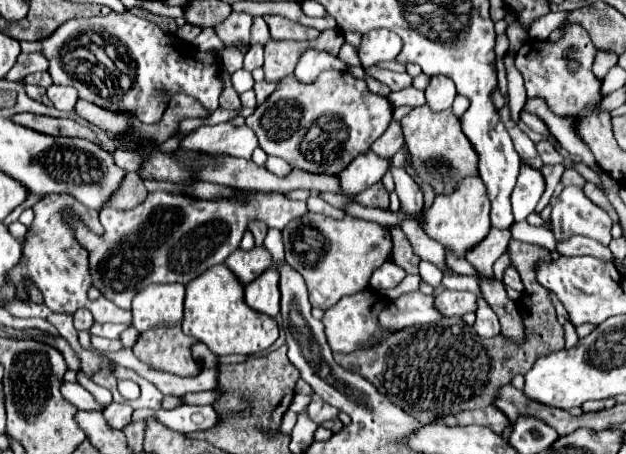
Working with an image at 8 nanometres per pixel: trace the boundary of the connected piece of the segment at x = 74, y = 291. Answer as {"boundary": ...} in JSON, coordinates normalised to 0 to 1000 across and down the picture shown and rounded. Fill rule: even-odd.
{"boundary":[[[81,430],[69,434],[62,447],[53,452],[56,487],[43,513],[43,535],[37,540],[37,570],[27,593],[34,606],[43,606],[56,619],[62,641],[69,645],[72,672],[88,689],[120,689],[126,676],[139,676],[155,711],[209,711],[209,685],[200,685],[193,676],[184,676],[171,659],[142,663],[139,637],[145,632],[145,606],[142,606],[142,557],[139,548],[123,531],[120,513],[104,487],[104,460],[117,460],[120,478],[149,513],[165,513],[165,496],[158,487],[158,469],[149,460],[139,460],[136,452],[126,452],[117,434],[107,430]]]}

